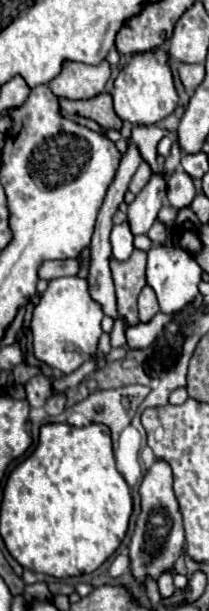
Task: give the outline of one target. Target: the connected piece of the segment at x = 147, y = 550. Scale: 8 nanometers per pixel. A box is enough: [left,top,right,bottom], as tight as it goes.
[128,462,184,586]

